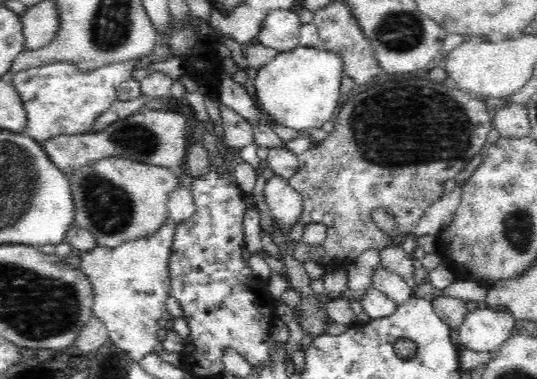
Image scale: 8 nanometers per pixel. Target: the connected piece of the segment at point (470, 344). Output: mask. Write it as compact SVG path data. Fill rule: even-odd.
M476 309L459 326L459 341L472 351L496 352L517 332L515 321L505 309Z

